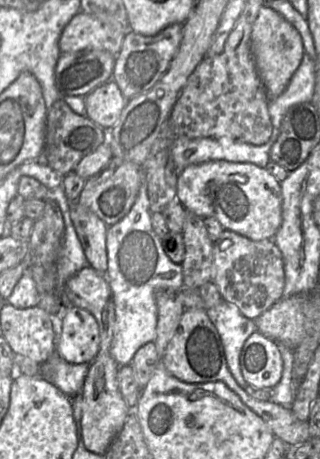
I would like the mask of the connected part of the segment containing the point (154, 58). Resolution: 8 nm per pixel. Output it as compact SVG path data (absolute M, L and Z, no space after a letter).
M174 23L154 36L136 32L126 33L122 47L116 55L112 80L116 82L126 100L150 90L167 71L182 40L183 24Z

